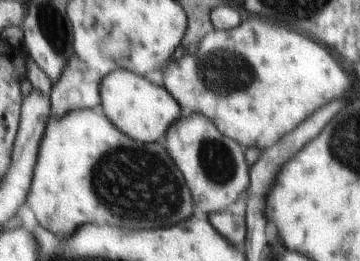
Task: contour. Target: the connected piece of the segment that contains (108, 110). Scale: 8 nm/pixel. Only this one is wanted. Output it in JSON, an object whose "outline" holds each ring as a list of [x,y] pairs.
{"outline":[[[123,68],[109,72],[100,81],[99,95],[102,110],[110,122],[121,133],[142,144],[163,142],[167,128],[184,114],[178,102],[163,86]]]}

